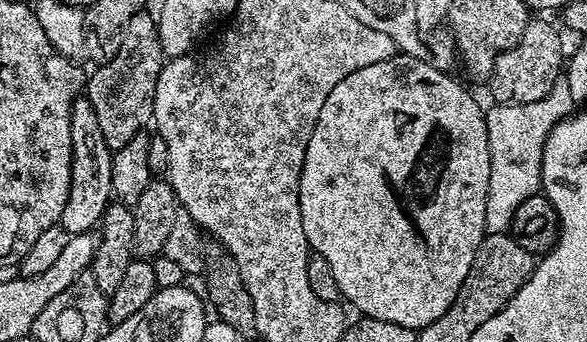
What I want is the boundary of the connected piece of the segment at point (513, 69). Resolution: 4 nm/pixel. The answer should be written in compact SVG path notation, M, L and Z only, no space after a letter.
M532 18L527 24L521 41L517 41L517 45L513 45L513 49L503 51L497 57L495 72L492 73L489 80L491 95L493 97L492 100L495 103L528 103L529 101L541 101L545 97L545 93L549 93L549 89L553 89L553 85L561 77L561 72L565 67L563 39L559 36L558 29L553 24L546 23L543 19L546 18Z

